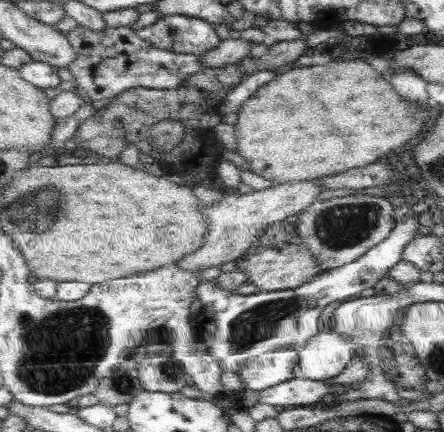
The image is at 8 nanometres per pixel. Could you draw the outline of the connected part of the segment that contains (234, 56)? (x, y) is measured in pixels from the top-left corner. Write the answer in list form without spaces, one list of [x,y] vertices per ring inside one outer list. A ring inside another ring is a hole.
[[[230,37],[221,40],[215,49],[200,55],[200,63],[205,68],[223,68],[223,65],[238,63],[240,59],[249,55],[250,49],[257,43],[241,38],[234,40]]]

